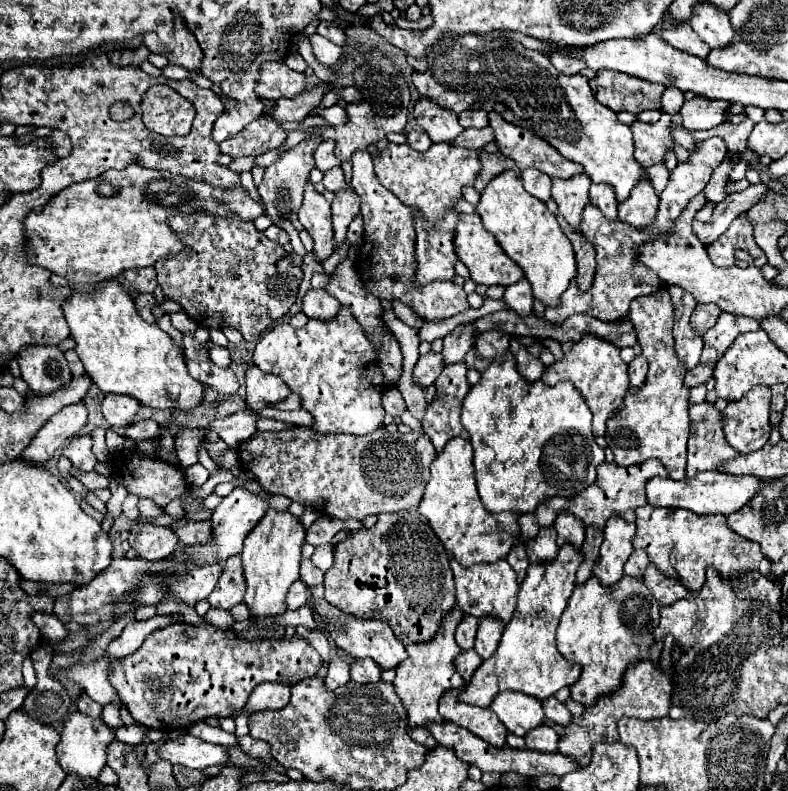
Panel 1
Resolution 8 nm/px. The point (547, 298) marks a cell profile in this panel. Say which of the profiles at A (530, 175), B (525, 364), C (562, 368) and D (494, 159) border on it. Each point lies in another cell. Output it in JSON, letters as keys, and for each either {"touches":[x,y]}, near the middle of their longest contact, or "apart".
{"A":{"touches":[528,192]},"B":"apart","C":"apart","D":{"touches":[497,176]}}

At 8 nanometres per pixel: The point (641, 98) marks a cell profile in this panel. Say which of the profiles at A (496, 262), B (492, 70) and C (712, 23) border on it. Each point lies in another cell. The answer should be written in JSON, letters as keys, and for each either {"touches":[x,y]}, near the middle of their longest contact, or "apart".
{"A":"apart","B":{"touches":[598,100]},"C":"apart"}

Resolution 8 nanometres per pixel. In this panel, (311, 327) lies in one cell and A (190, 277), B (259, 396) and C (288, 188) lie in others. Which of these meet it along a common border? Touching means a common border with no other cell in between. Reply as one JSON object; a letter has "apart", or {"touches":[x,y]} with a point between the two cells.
{"A":{"touches":[265,331]},"B":{"touches":[274,374]},"C":"apart"}

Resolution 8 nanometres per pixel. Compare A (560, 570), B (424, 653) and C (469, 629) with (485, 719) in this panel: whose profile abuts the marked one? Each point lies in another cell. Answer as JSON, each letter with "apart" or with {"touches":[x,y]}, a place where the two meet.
{"A":{"touches":[468,702]},"B":{"touches":[441,697]},"C":"apart"}

